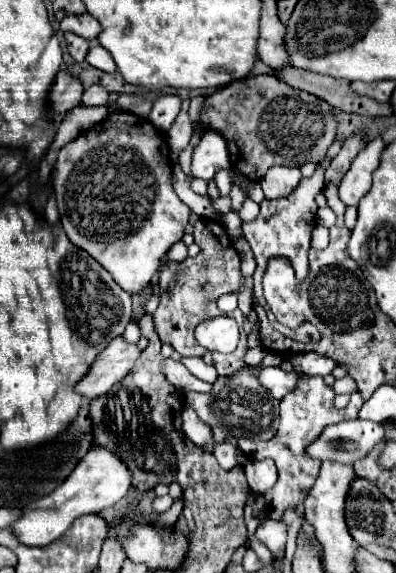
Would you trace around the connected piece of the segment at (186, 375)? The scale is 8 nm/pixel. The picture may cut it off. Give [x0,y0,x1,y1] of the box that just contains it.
[163,359,213,393]

